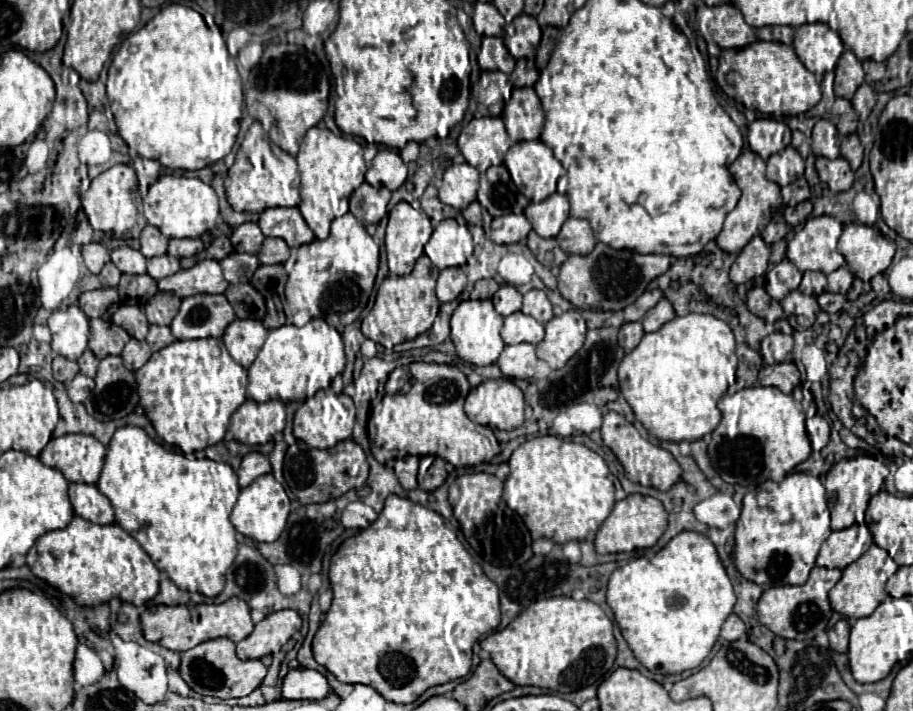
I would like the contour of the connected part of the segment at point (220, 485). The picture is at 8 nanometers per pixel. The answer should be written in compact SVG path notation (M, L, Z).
M124 426L116 430L112 442L108 444L106 462L96 486L110 500L116 514L116 524L138 540L156 568L164 570L178 588L210 598L224 590L224 574L232 566L238 552L230 512L240 494L238 476L228 464L208 458L186 458L183 453L170 451L154 442L142 428Z

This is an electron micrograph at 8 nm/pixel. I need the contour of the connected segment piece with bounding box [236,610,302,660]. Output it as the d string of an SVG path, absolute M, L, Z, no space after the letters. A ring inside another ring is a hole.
M280 610L276 614L268 614L262 622L254 626L248 638L236 644L236 654L244 660L276 654L292 638L292 634L300 630L300 626L300 614L294 610Z

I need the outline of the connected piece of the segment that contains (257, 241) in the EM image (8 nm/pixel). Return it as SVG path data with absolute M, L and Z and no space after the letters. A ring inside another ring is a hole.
M246 222L246 224L240 224L238 228L234 228L232 236L232 246L236 252L248 252L248 254L258 254L262 242L264 242L264 234L262 230L258 228L258 224L254 222Z

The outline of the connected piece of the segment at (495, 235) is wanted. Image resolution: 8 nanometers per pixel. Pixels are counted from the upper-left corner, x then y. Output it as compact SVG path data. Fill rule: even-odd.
M504 214L492 220L490 238L496 244L512 244L512 242L524 240L530 230L532 226L524 214Z

